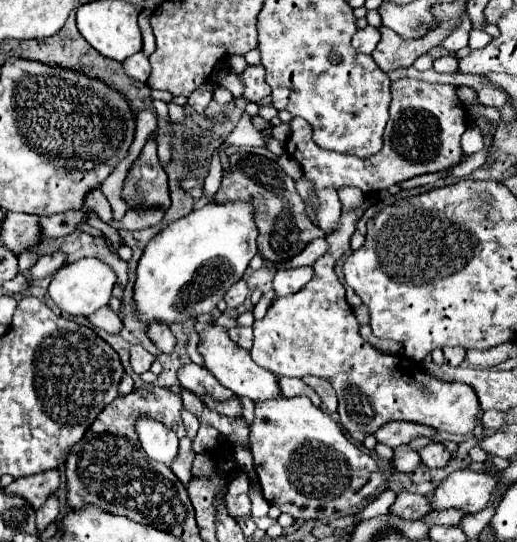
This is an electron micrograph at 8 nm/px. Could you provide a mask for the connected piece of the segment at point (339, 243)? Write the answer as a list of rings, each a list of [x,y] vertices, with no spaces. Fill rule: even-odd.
[[[365,197],[361,207],[341,215],[339,231],[325,237],[331,243],[327,255],[313,263],[315,279],[295,295],[277,297],[267,309],[267,315],[253,323],[255,341],[251,357],[259,367],[269,369],[277,377],[315,375],[327,379],[337,391],[341,425],[359,443],[363,443],[365,435],[375,433],[389,421],[415,421],[431,425],[437,431],[471,435],[479,413],[479,401],[471,387],[429,377],[419,365],[405,363],[397,355],[381,353],[359,335],[359,321],[345,301],[345,289],[335,273],[335,261],[349,251],[355,221],[369,205],[373,205],[373,197]]]

